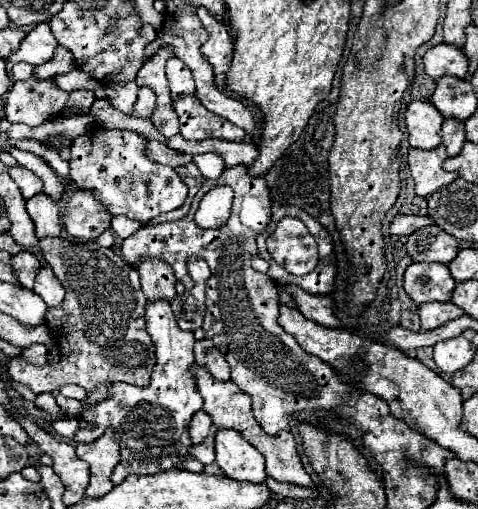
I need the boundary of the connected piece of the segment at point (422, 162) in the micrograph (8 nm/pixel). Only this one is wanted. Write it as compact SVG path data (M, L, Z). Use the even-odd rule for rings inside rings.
M441 146L435 150L409 150L409 168L415 180L415 192L417 196L429 196L437 188L451 184L457 174L455 172L445 172L441 168L443 160L447 158L447 152Z

